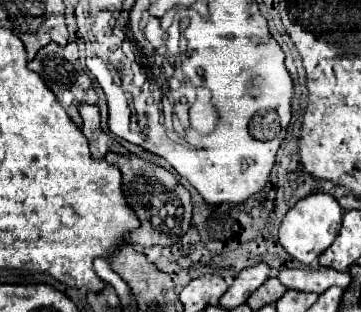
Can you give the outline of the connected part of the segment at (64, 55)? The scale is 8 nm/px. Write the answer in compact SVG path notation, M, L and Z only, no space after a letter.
M69 41L67 45L57 45L57 43L49 43L45 47L41 47L37 51L37 55L27 63L31 71L37 71L43 81L47 83L47 87L55 93L55 97L65 105L79 105L79 103L97 103L97 93L91 85L89 75L81 69L79 65L79 51L77 51L77 43Z

